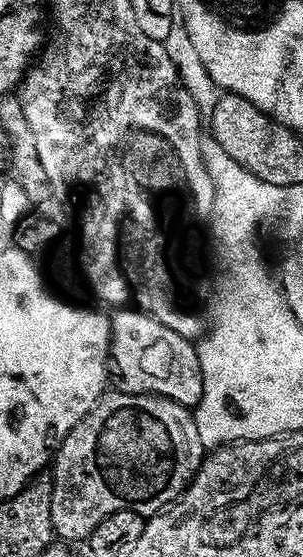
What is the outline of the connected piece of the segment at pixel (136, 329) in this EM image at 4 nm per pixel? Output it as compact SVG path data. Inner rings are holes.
M117 309L111 315L111 363L121 374L120 386L135 395L161 395L187 408L196 408L203 397L203 373L199 369L197 348L190 340L184 339L175 329L169 329L154 315L140 309Z

